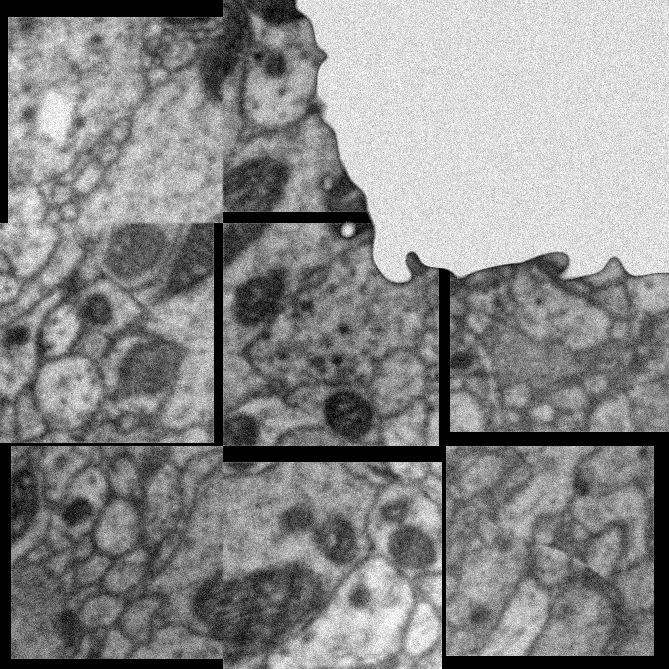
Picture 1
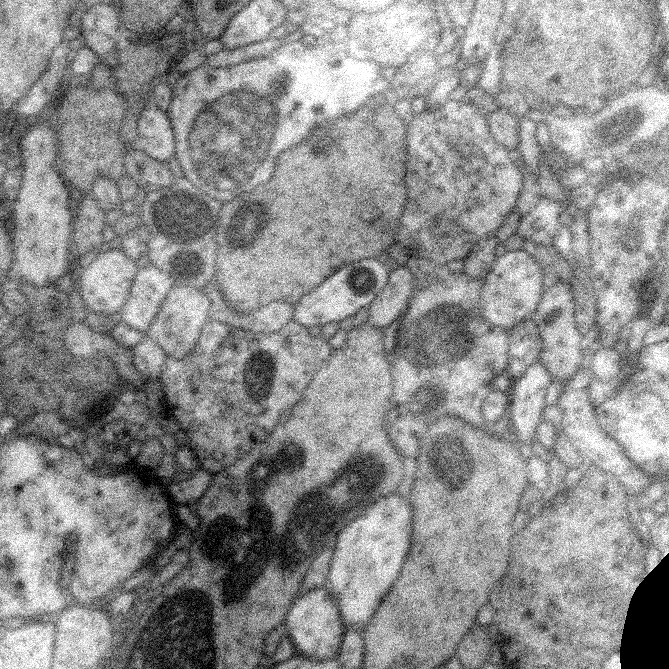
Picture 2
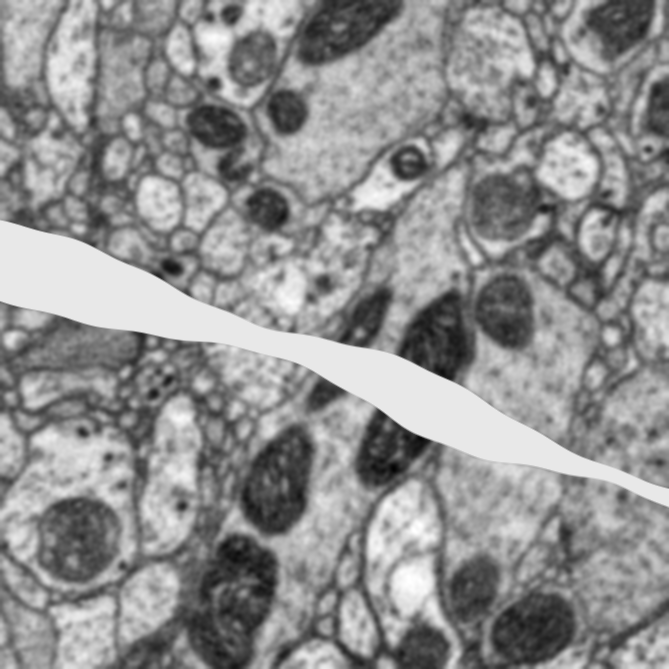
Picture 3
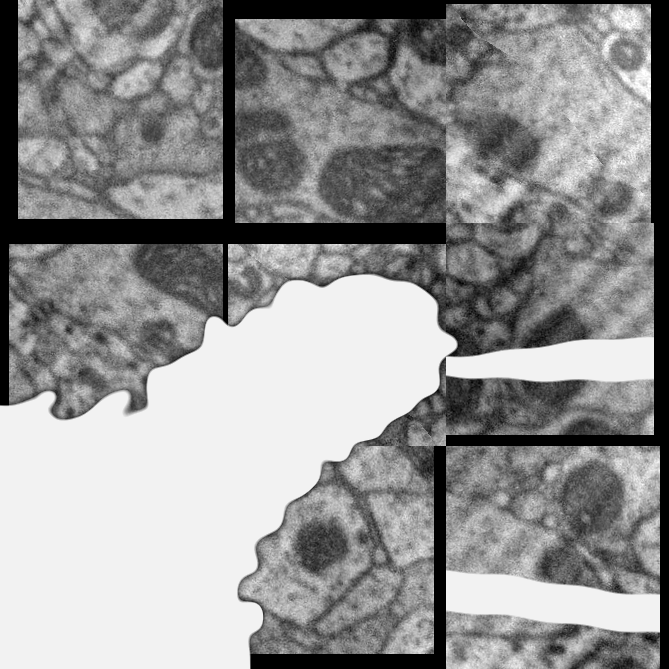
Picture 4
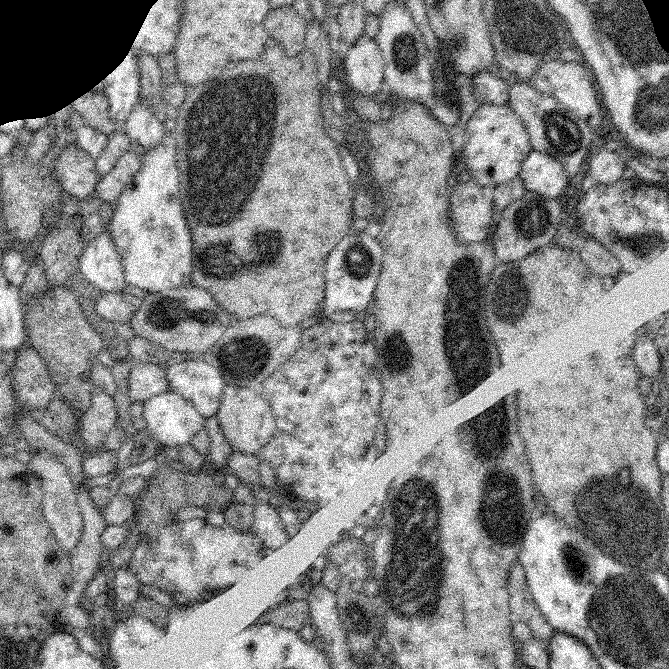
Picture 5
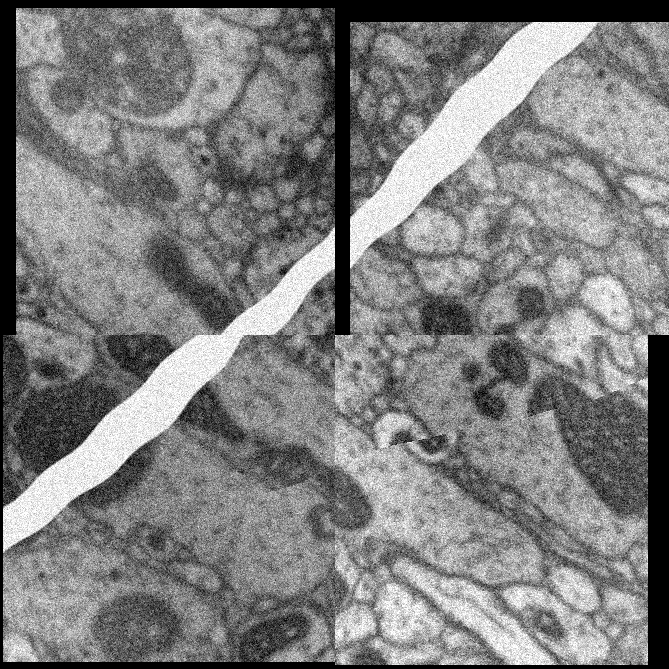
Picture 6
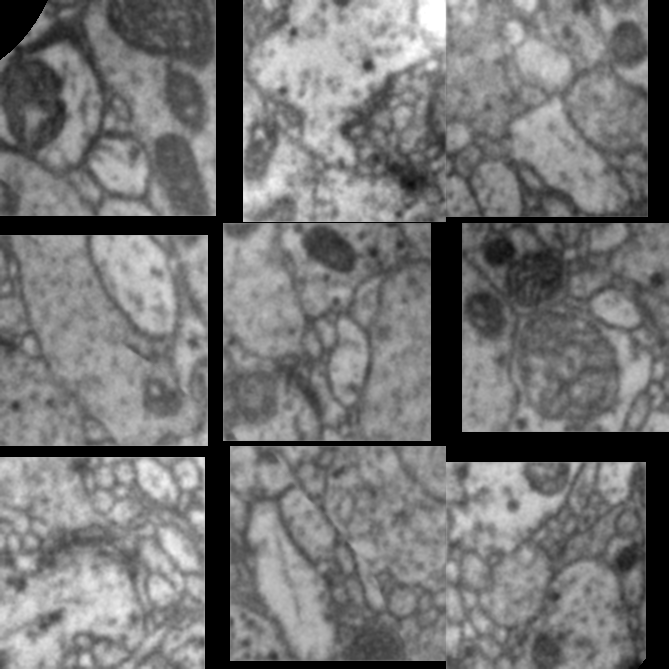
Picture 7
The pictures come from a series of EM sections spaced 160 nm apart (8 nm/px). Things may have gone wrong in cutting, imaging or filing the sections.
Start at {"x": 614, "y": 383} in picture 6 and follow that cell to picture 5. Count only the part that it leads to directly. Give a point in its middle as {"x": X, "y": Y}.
{"x": 146, "y": 127}

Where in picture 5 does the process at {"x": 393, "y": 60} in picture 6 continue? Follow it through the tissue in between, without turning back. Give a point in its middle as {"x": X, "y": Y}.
{"x": 62, "y": 513}

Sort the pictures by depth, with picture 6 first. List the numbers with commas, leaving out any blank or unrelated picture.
6, 5, 1, 3, 4, 2, 7

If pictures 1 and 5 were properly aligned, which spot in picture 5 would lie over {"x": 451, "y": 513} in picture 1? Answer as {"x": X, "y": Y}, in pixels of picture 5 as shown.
{"x": 132, "y": 352}

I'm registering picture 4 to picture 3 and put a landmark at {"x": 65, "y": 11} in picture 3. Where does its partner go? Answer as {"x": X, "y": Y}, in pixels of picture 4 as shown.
{"x": 114, "y": 209}

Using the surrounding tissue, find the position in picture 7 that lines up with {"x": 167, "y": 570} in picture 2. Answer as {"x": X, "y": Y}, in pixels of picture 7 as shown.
{"x": 267, "y": 65}

